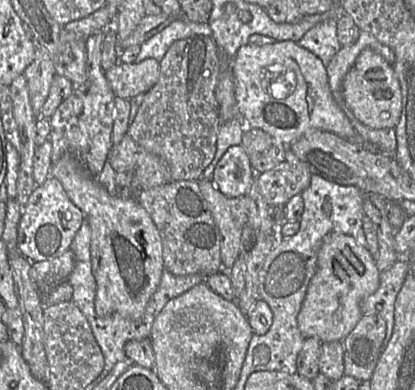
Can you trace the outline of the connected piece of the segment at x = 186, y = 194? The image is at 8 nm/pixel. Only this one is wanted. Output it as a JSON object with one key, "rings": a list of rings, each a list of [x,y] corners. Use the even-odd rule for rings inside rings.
{"rings":[[[198,180],[170,181],[139,191],[137,200],[156,225],[162,241],[163,267],[176,276],[201,274],[205,278],[222,269],[221,235]]]}

